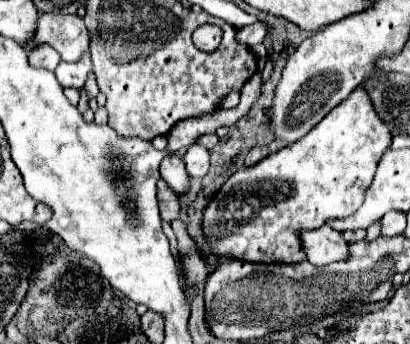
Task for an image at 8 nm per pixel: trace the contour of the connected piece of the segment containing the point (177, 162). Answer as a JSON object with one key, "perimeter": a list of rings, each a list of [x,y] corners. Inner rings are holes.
{"perimeter":[[[167,155],[159,165],[159,173],[175,195],[181,197],[189,193],[189,173],[185,169],[185,159],[181,155]]]}

